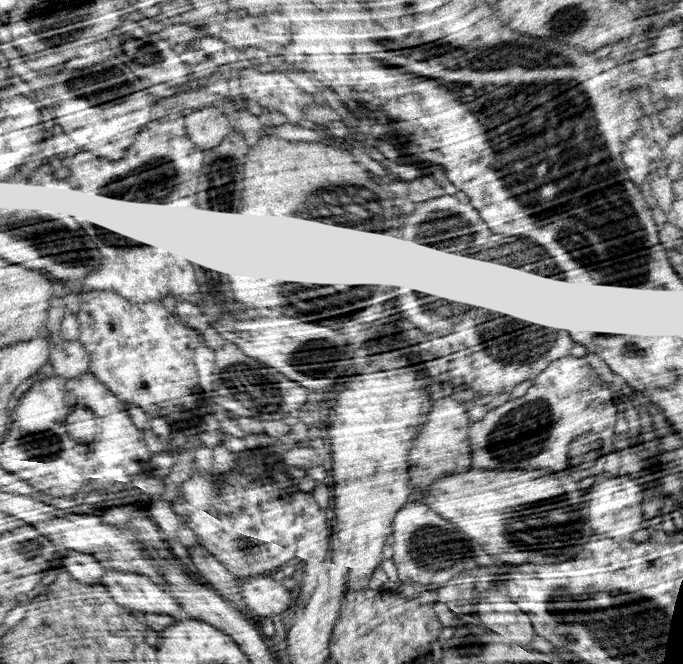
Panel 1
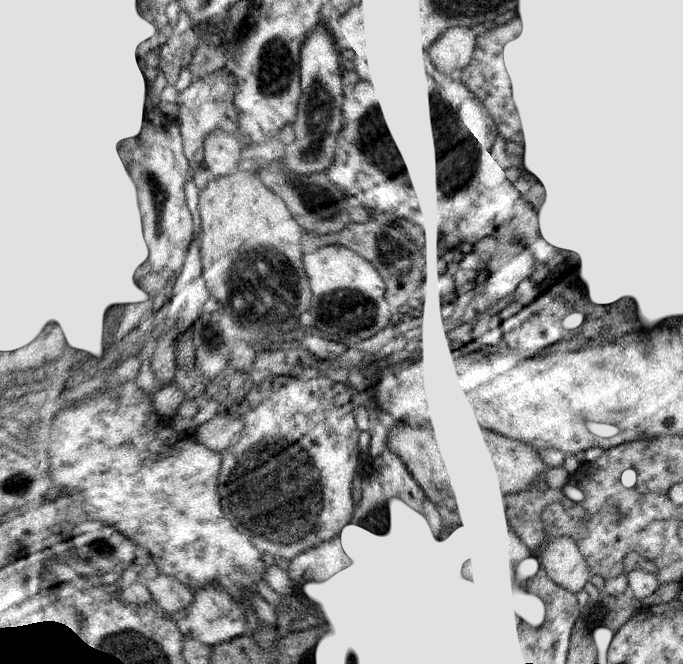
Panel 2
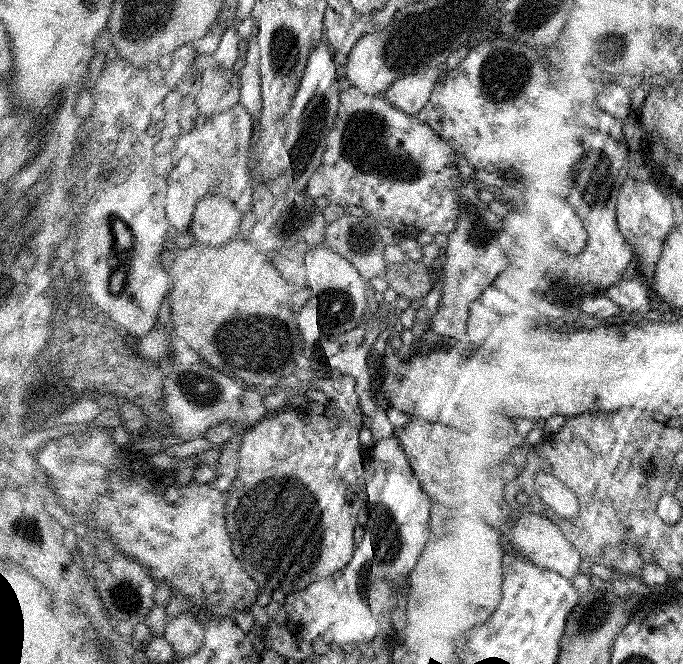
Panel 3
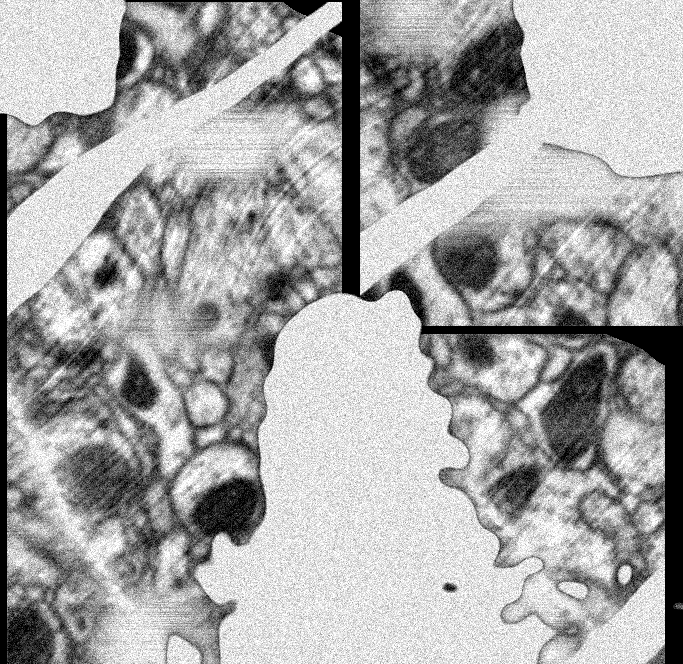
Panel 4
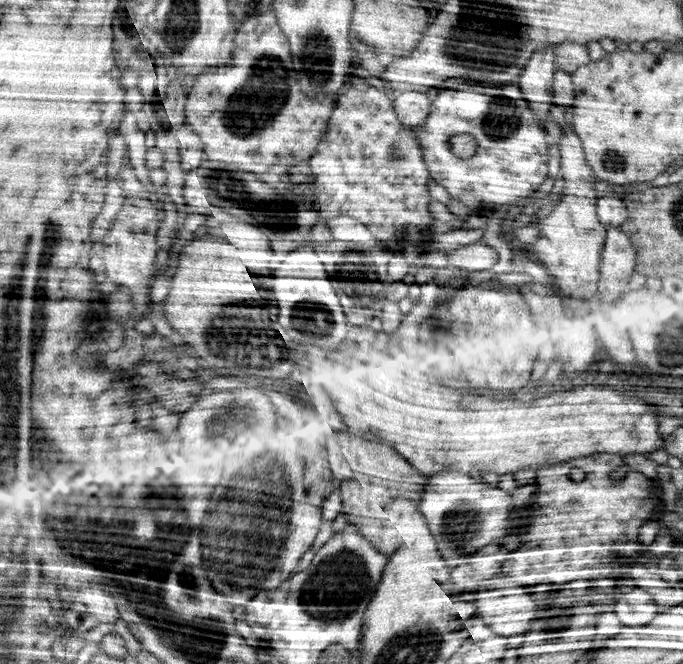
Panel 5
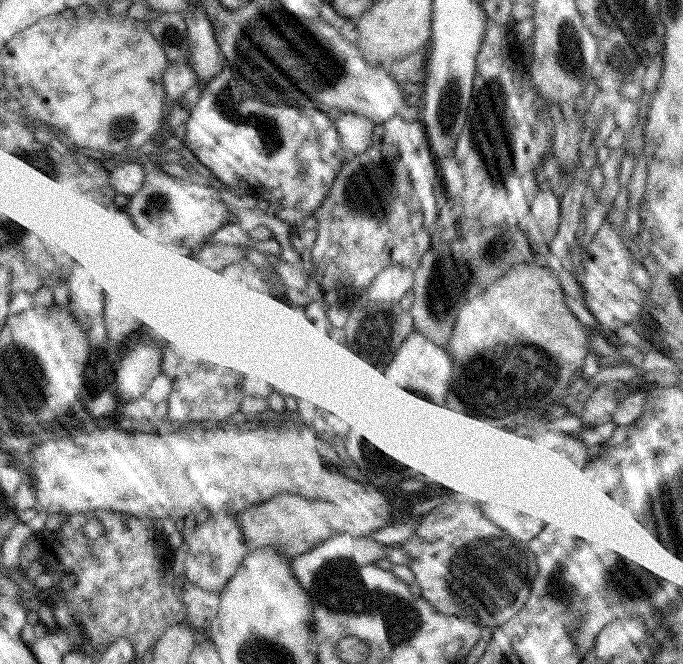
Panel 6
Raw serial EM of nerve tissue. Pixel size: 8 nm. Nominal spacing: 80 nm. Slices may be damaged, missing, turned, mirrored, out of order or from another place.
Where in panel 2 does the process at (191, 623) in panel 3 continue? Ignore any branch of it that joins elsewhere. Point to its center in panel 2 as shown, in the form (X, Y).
(173, 595)

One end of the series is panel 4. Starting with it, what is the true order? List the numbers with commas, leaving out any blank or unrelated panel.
4, 1, 5, 6, 2, 3

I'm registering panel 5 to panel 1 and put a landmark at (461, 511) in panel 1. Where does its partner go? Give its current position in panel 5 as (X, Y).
(412, 531)

